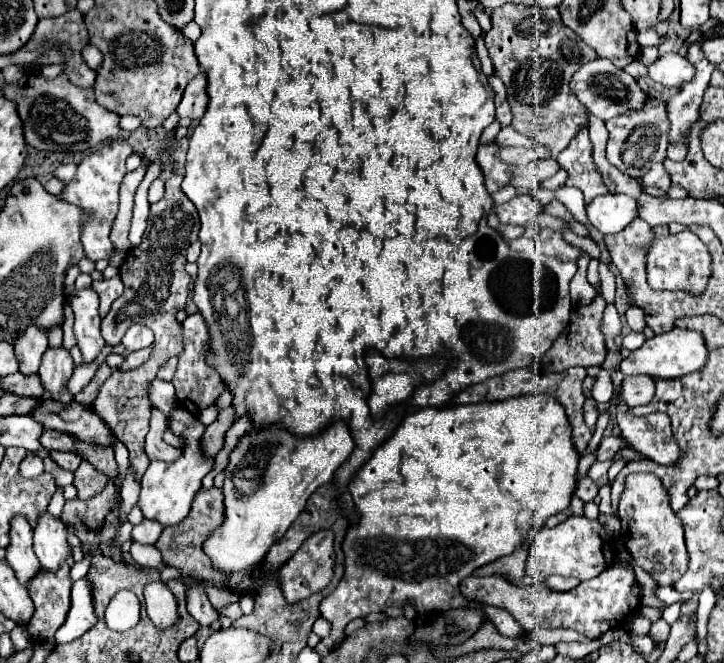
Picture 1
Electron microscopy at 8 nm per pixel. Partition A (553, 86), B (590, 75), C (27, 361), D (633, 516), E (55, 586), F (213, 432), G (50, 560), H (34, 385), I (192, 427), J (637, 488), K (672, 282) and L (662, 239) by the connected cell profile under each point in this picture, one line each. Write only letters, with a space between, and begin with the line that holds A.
A
B
C
D J
E
F
G
H
I
K L

